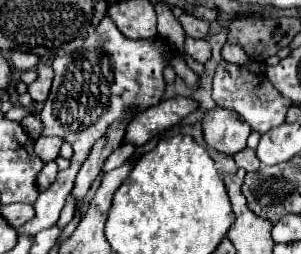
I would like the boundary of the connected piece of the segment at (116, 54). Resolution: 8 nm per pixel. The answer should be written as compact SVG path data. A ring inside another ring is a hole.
M104 16L102 22L96 26L94 34L90 34L84 40L80 50L54 58L54 64L52 64L56 72L54 84L40 112L40 118L44 122L42 134L62 136L68 144L72 144L74 156L72 156L70 168L58 172L56 182L38 196L34 204L36 216L28 224L24 224L18 230L18 234L34 236L40 230L52 228L58 222L66 196L72 192L72 182L84 158L88 156L92 144L106 134L110 124L114 124L118 118L128 114L130 108L136 108L140 112L162 100L164 86L166 86L162 76L162 70L166 66L164 62L166 50L170 50L170 46L162 36L154 36L148 40L128 40L116 28L110 16Z

